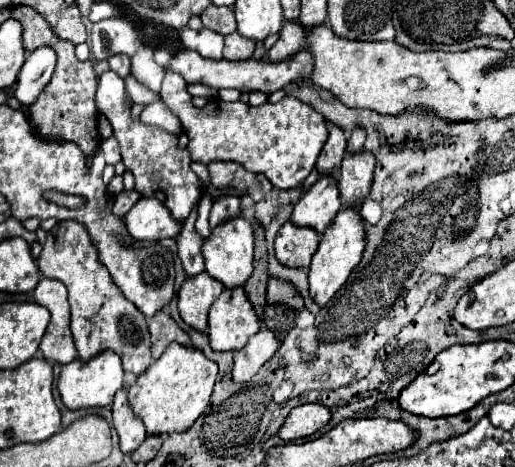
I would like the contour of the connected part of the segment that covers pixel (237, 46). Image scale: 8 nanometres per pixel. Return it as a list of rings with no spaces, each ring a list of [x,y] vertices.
[[[240,33],[226,35],[224,59],[228,59],[228,61],[244,61],[244,59],[252,59],[252,53],[254,53],[254,41],[242,37]]]

